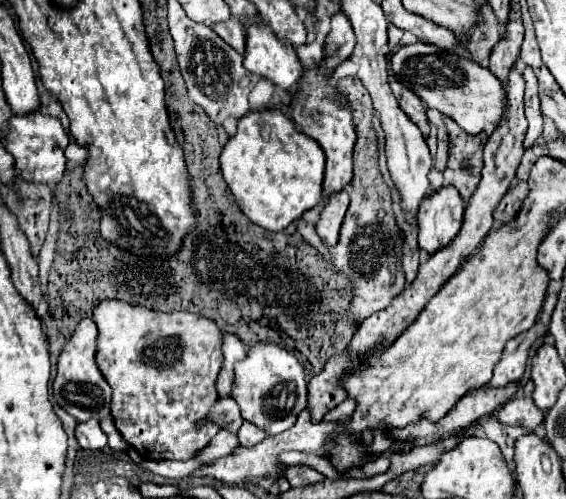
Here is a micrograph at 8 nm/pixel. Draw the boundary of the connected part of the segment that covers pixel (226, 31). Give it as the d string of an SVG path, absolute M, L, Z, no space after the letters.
M231 18L227 22L219 22L211 26L231 48L235 48L239 54L245 54L245 28L237 18Z

